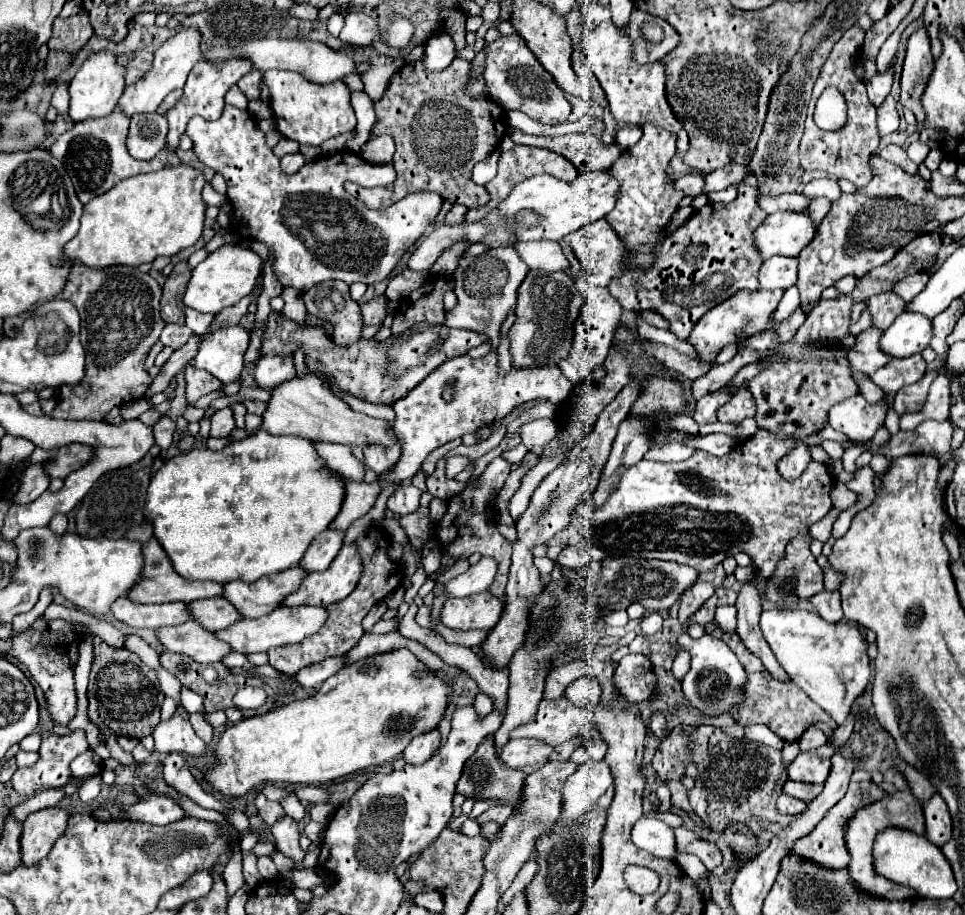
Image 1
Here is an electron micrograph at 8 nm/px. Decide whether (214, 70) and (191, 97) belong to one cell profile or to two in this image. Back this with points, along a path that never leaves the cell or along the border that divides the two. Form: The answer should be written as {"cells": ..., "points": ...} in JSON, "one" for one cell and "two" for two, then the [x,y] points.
{"cells":"one","points":[[199,88]]}

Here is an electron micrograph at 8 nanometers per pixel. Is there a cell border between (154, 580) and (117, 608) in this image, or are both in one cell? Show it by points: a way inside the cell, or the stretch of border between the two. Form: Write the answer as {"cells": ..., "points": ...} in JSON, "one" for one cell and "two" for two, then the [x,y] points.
{"cells":"two","points":[[127,598],[130,598],[132,601],[137,601],[138,603],[143,604],[160,604],[174,601],[183,601],[184,603],[189,604]]}

